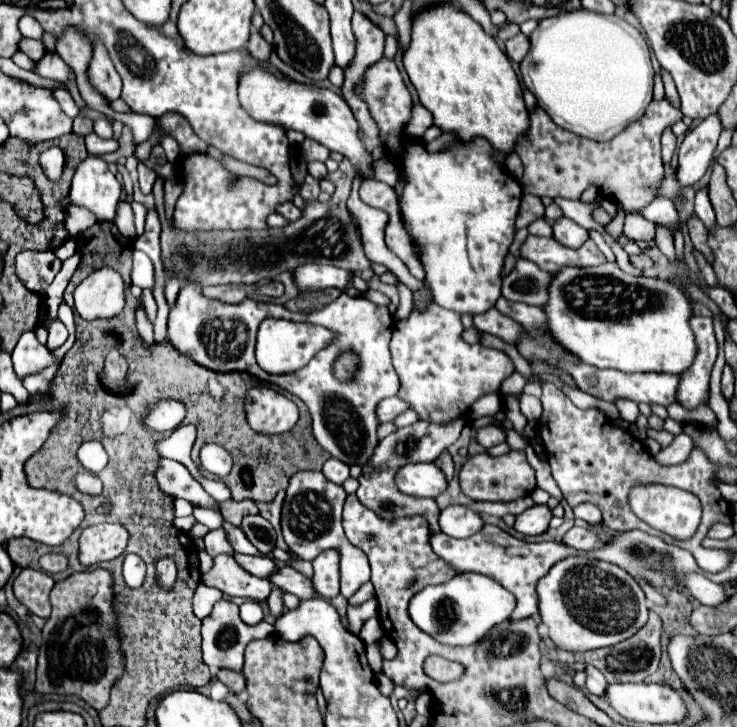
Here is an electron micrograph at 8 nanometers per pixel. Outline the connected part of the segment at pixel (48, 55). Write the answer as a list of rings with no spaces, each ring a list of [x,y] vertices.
[[[46,52],[45,55],[36,62],[35,73],[43,78],[60,80],[60,70],[67,70],[67,64],[58,58],[56,52]]]

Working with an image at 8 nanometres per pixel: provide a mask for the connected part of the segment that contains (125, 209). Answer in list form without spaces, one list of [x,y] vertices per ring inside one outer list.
[[[120,206],[116,210],[116,218],[114,218],[114,224],[118,228],[118,232],[130,240],[136,238],[136,230],[134,230],[134,214],[132,214],[132,208],[130,206]]]

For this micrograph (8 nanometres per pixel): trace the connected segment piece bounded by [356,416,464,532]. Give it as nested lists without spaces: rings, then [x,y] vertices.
[[[454,418],[452,422],[446,424],[434,424],[434,422],[416,422],[412,426],[400,428],[398,432],[386,436],[384,440],[380,440],[374,456],[370,458],[370,464],[366,464],[362,468],[362,476],[358,478],[360,488],[356,490],[358,500],[374,510],[378,516],[382,518],[400,518],[400,516],[426,516],[426,520],[430,522],[432,532],[438,532],[438,506],[434,500],[424,500],[424,498],[412,498],[406,494],[400,494],[396,484],[394,484],[394,472],[398,468],[402,468],[408,462],[434,462],[440,452],[444,452],[450,444],[454,444],[460,436],[460,430],[464,426],[464,418]]]

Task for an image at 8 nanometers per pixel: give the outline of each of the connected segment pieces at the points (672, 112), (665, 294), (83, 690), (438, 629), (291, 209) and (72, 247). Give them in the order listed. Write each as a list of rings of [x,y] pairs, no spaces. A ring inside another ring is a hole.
[[[660,100],[660,102],[652,102],[650,108],[646,110],[646,114],[642,116],[642,120],[630,124],[630,128],[626,128],[626,132],[622,132],[622,136],[616,136],[610,142],[594,142],[594,140],[586,140],[582,136],[574,136],[562,128],[558,128],[550,116],[546,116],[544,112],[540,112],[540,108],[536,108],[530,114],[530,132],[518,142],[516,154],[520,156],[522,164],[524,164],[524,176],[520,180],[522,190],[526,194],[534,194],[534,196],[550,196],[550,198],[568,198],[568,200],[580,200],[580,194],[590,186],[596,184],[602,190],[602,196],[612,196],[614,200],[618,200],[626,212],[626,222],[624,222],[624,234],[632,240],[654,240],[656,238],[656,228],[658,224],[652,224],[640,214],[634,214],[638,208],[646,206],[650,200],[656,198],[656,184],[662,180],[664,176],[664,166],[662,166],[662,158],[660,158],[660,136],[664,132],[666,126],[676,124],[678,120],[682,120],[682,112],[678,108],[674,108],[668,100]]]
[[[604,262],[594,268],[562,268],[556,280],[550,284],[550,300],[546,304],[550,320],[550,334],[570,352],[582,356],[596,368],[614,368],[626,374],[634,372],[668,372],[680,374],[690,368],[698,352],[690,318],[694,308],[684,292],[674,284],[672,278],[650,278],[632,276],[618,268],[616,262]]]
[[[88,570],[68,576],[50,592],[52,614],[42,628],[42,644],[36,672],[38,694],[76,696],[94,710],[110,698],[110,688],[122,676],[122,650],[114,636],[114,616],[110,616],[112,576],[106,570]]]
[[[458,574],[456,578],[438,584],[426,586],[410,600],[410,618],[414,624],[430,634],[434,640],[452,646],[470,646],[478,642],[492,626],[510,618],[516,608],[516,598],[496,580],[482,574]]]
[[[290,200],[290,202],[284,202],[284,204],[278,204],[276,212],[278,212],[278,214],[282,214],[286,220],[298,220],[298,216],[302,214],[302,212],[294,206],[294,202],[292,202],[292,200]]]
[[[66,240],[62,246],[58,246],[58,248],[54,250],[56,258],[60,258],[60,260],[70,258],[74,252],[76,252],[76,242],[74,242],[74,240]]]

